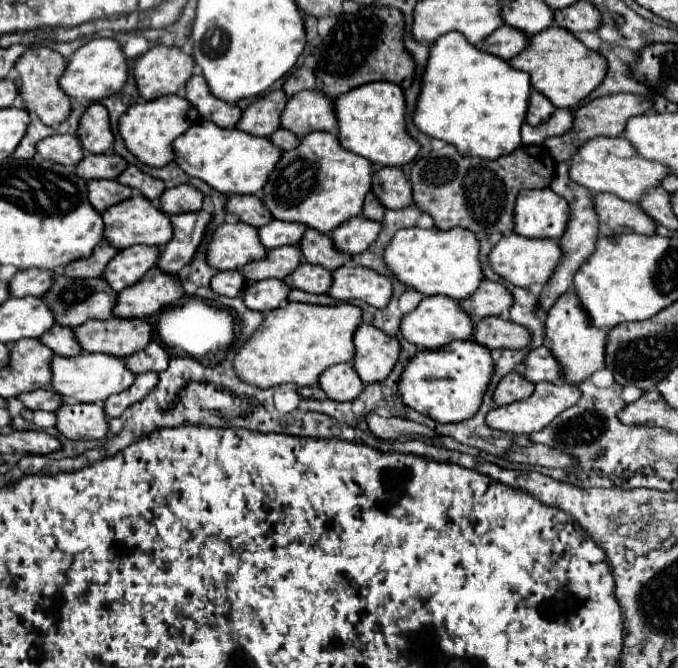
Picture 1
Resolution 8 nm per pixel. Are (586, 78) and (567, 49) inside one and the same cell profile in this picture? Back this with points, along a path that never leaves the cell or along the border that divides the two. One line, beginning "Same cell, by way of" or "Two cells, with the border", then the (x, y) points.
Same cell, by way of (565, 65)

